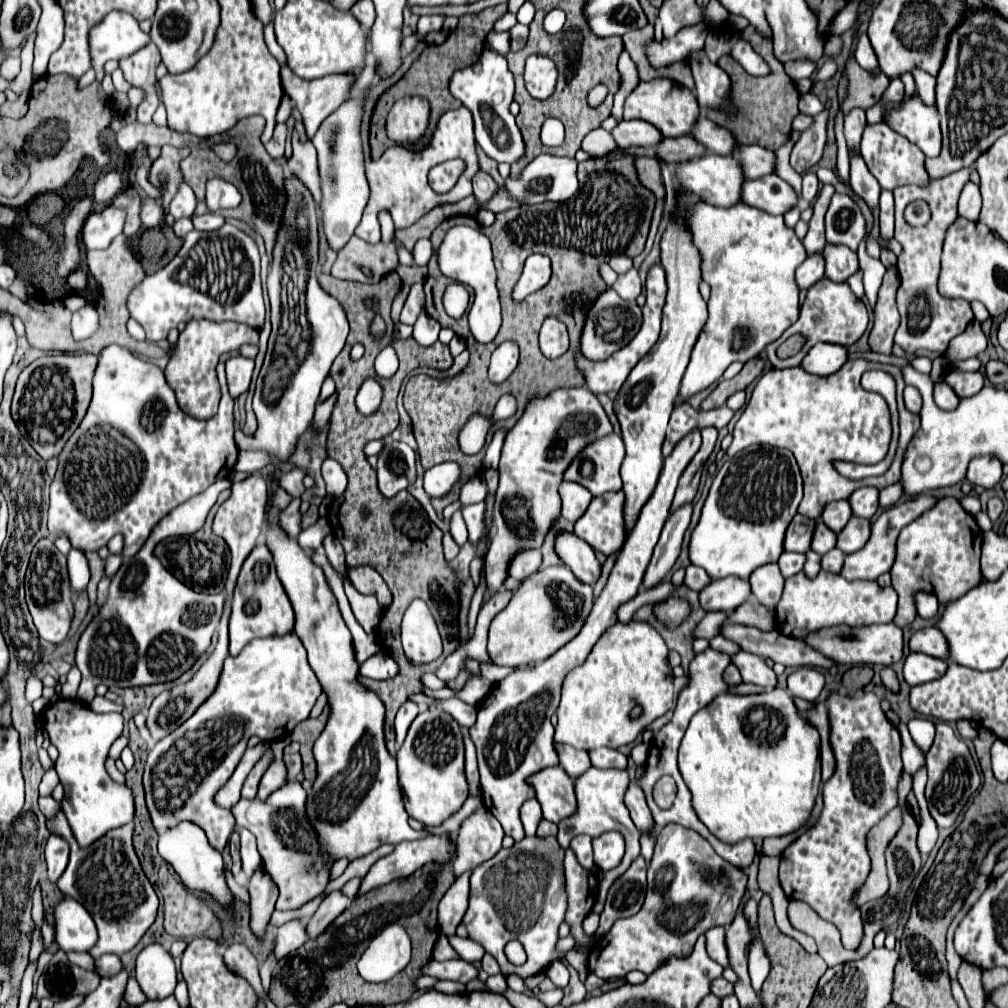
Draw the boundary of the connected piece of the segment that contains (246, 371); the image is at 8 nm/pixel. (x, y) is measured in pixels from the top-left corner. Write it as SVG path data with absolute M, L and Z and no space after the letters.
M237 355L227 361L227 385L233 399L237 399L241 393L249 389L251 373L253 373L253 359Z

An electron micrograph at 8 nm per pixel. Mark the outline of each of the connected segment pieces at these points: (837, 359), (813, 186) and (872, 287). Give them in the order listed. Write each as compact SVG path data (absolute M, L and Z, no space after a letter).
M817 343L803 359L801 367L813 375L827 377L837 373L847 361L849 361L847 347L833 345L833 343Z
M809 171L809 173L803 175L803 191L801 191L801 197L807 203L811 203L817 197L817 193L819 193L819 179L817 179L815 173Z
M865 241L861 243L861 249L857 249L857 255L859 255L859 261L861 261L861 269L863 269L863 283L865 283L865 295L871 303L871 307L875 305L875 299L877 299L877 291L881 287L881 281L883 281L883 275L885 275L885 267L879 259L871 259L867 257L865 253Z

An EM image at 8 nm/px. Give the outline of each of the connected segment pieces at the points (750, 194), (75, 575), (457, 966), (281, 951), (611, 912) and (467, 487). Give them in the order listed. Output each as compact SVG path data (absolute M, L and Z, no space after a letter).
M777 175L745 181L743 203L763 209L771 215L785 215L799 203L797 191Z
M71 549L67 555L67 565L69 565L69 579L71 579L73 591L83 593L89 583L89 565L83 551Z
M431 961L425 967L425 975L437 977L437 979L449 979L449 981L459 981L459 983L469 983L477 979L477 967L467 963L467 961Z
M295 919L277 929L277 945L275 945L275 963L287 957L293 949L299 949L307 941L305 919Z
M637 857L629 865L629 869L613 881L613 885L607 893L605 909L601 913L597 937L605 937L617 919L631 917L633 913L637 913L641 909L645 891L647 891L645 873L647 873L647 863L643 861L643 857Z
M483 473L471 477L469 483L465 483L461 487L461 505L471 505L471 503L481 503L485 501L485 495L487 495L487 487L485 487L485 477Z

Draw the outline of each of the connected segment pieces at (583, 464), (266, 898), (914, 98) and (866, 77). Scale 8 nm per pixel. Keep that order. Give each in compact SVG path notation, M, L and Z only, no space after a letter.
M619 435L603 437L585 447L585 453L573 461L573 465L565 471L565 481L575 481L587 487L593 497L601 497L609 491L621 491L621 475L619 467L625 457L625 447Z
M261 867L249 881L249 895L251 895L251 929L257 937L261 937L277 901L277 889L273 889L273 881L269 881L265 873L261 873Z
M917 93L905 95L899 107L889 111L883 121L915 143L927 157L939 155L941 129L937 105L925 105Z
M847 63L847 75L849 75L849 95L843 103L845 113L853 107L869 109L881 99L881 93L889 85L889 79L883 73L871 77L871 73L863 71L857 63Z

